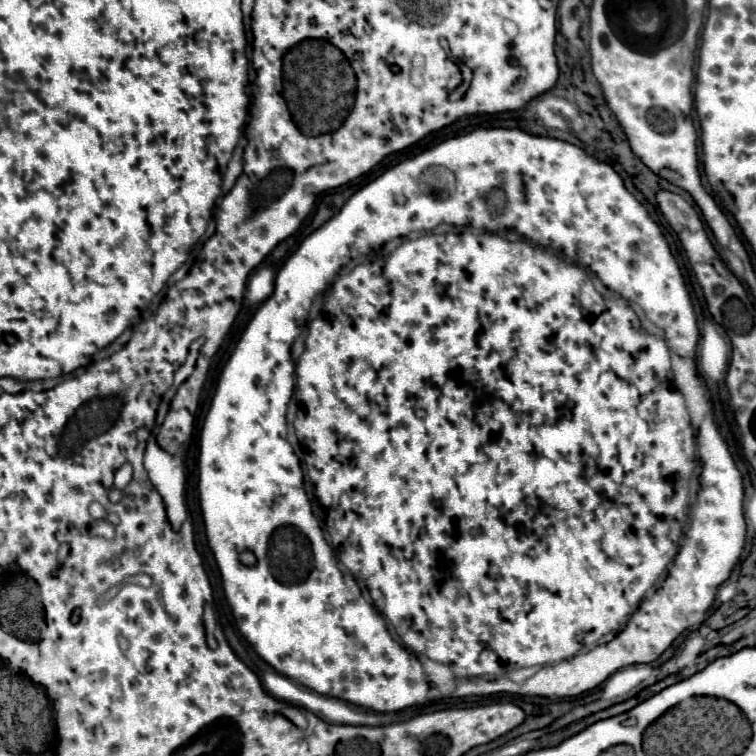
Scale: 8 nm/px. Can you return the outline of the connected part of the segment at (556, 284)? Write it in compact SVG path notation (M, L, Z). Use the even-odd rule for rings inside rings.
M479 128L479 130L473 130L471 134L457 136L457 138L451 138L451 140L445 140L445 142L441 142L441 144L437 144L437 146L425 150L423 154L413 156L413 158L409 158L409 160L405 160L405 162L401 162L401 164L389 168L385 174L381 174L381 176L375 178L371 184L367 184L367 186L361 188L357 194L353 194L353 196L345 202L345 206L339 210L339 214L335 214L335 216L333 216L331 220L327 220L321 228L317 228L313 234L309 234L309 236L301 242L301 246L297 248L297 252L295 252L293 256L289 256L287 262L283 264L283 268L279 270L277 280L275 280L275 290L273 290L273 294L271 294L271 296L261 304L261 308L255 312L255 316L251 318L249 326L245 328L245 332L243 332L239 344L235 346L235 352L231 354L229 362L225 364L225 368L223 368L221 376L219 376L219 382L217 382L217 392L215 392L215 396L213 396L211 408L209 408L207 416L205 416L205 424L203 424L203 430L201 430L201 448L199 448L199 498L201 498L203 520L205 520L205 532L207 532L209 546L211 546L211 550L213 550L213 554L215 554L215 560L217 560L217 566L219 566L219 572L221 572L221 578L223 578L223 590L225 590L227 602L229 602L229 606L231 606L231 610L233 610L235 622L237 622L241 634L243 634L243 636L249 640L249 644L257 650L257 654L259 654L267 664L271 664L279 674L285 674L285 676L289 676L291 680L295 680L295 682L299 682L299 684L303 684L303 686L307 686L307 688L311 688L311 690L315 690L315 692L319 692L319 694L323 694L323 696L331 696L331 698L347 700L347 702L351 702L351 704L355 704L355 706L361 706L361 708L367 708L367 710L375 710L375 712L397 712L397 710L409 708L409 706L413 706L413 704L423 704L427 698L428 700L426 703L433 699L439 699L441 696L447 696L447 694L451 694L453 686L455 686L453 696L485 696L485 694L497 694L497 692L529 694L529 696L547 696L547 698L551 698L551 696L557 696L557 698L579 696L579 694L583 694L583 692L587 692L587 690L593 690L593 688L597 688L599 684L603 684L613 672L617 672L617 670L623 668L623 666L641 664L641 662L653 662L655 658L659 658L659 656L671 646L671 642L673 642L683 630L688 630L693 624L702 624L706 619L709 606L711 606L713 600L715 600L717 586L729 578L729 574L731 574L731 570L733 570L737 558L741 556L743 544L745 544L743 480L741 480L741 472L737 470L737 466L735 466L735 462L733 462L733 458L731 458L731 452L729 452L725 440L721 438L721 434L719 434L719 430L717 430L717 426L715 426L712 416L707 415L703 422L701 422L699 430L697 430L699 458L701 458L703 466L701 466L701 474L699 474L699 492L697 492L697 500L695 500L690 506L689 527L684 534L687 506L689 506L689 488L687 488L687 484L689 484L691 472L693 472L693 468L695 468L695 458L697 458L697 456L695 456L696 428L691 424L693 420L691 420L691 416L689 416L687 410L685 410L685 402L683 402L681 392L679 392L679 390L675 388L675 384L673 384L671 362L669 362L669 348L667 348L665 340L659 338L659 336L649 336L649 334L643 334L643 332L641 332L639 318L637 318L635 312L629 308L627 300L639 304L641 310L645 312L645 316L647 316L657 328L663 330L665 338L693 338L693 344L699 340L699 330L697 330L697 318L695 318L695 312L693 312L693 304L691 304L691 300L689 300L689 292L687 292L687 288L685 288L685 280L683 280L683 276L681 276L681 272L679 272L679 266L677 266L677 262L675 262L675 258L673 258L673 254L671 254L671 250L669 250L669 244L667 244L667 240L663 238L659 226L649 218L647 210L645 210L645 208L633 198L633 194L629 194L629 192L625 190L623 180L619 178L619 174L617 174L609 164L599 162L599 160L587 156L581 148L577 148L577 146L573 146L573 144L567 144L567 142L563 142L563 140L555 140L555 138L539 138L539 136L531 136L531 134L525 134L525 132L521 132L521 130ZM431 164L445 166L445 168L455 168L457 190L455 190L455 194L453 194L449 200L433 200L433 198L421 194L421 190L419 190L419 174L421 174L427 166L431 166ZM491 188L503 188L503 190L507 192L507 198L509 198L509 210L505 210L505 216L501 216L501 218L497 218L497 220L489 220L489 218L487 218L485 204L483 204L483 202L485 202L483 196L485 196L487 190L491 190ZM467 223L470 223L473 228L479 228L479 230L487 230L485 224L499 224L499 228L515 228L515 230L517 230L519 234L523 234L527 240L509 242L509 240L505 240L505 238L501 238L501 236L497 236L497 234L491 234L491 232L487 232L487 234L465 232L465 234L421 236L421 238L417 238L417 240L407 240L407 242L403 242L403 244L401 244L393 254L389 254L387 258L375 258L375 260L369 262L369 264L361 264L361 266L357 266L357 268L355 268L353 272L349 272L347 276L339 276L339 278L335 278L335 276L339 274L339 270L341 270L342 266L345 266L351 258L368 255L369 253L372 253L375 248L381 248L381 244L385 244L385 242L389 242L389 240L393 240L393 238L401 238L401 236L407 236L407 234L411 234L411 232L427 232L427 230L433 230L433 228L437 228L437 226L441 224L460 224L460 226L463 226ZM563 256L569 256L571 260L577 260L579 264L587 266L591 272L595 272L595 274L599 276L599 280L601 280L611 292L617 292L617 296L625 296L625 300L623 300L623 298L619 298L619 300L605 300L599 292L595 292L595 288L591 286L591 280L587 278L585 270L583 270L581 266L569 262L569 260L563 258ZM325 292L327 292L327 296L325 296L323 312L325 312L327 318L323 318L323 320L313 320L313 322L309 324L309 336L307 336L305 352L303 352L303 356L299 358L299 362L293 362L293 358L291 358L291 344L293 344L293 340L301 334L301 326L305 324L307 314L309 314L313 302L317 300L317 296L323 296ZM291 396L297 396L297 402L299 402L299 414L297 414L295 424L293 424L293 426L295 426L295 434L297 434L297 438L299 438L299 442L301 442L301 446L303 446L303 452L305 452L305 462L307 462L307 470L309 470L309 480L313 486L313 494L315 494L317 502L325 508L325 514L327 514L325 524L327 524L327 532L329 532L331 538L333 538L331 544L333 544L335 550L325 542L325 538L323 538L323 530L321 530L317 518L313 516L311 500L307 498L307 492L305 492L305 486L303 486L303 472L301 472L299 458L297 458L297 454L293 452L293 448L291 448L291 444L289 444L289 440L287 440L287 418L285 418L285 412L287 412L287 404L289 404ZM337 556L339 556L339 562L341 562L341 564L343 564L353 576L357 576L357 578L361 578L361 580L365 582L365 586L367 586L367 590L369 590L369 594L371 594L371 598L373 598L373 604L375 604L377 608L375 608L373 604L369 604L369 602L363 598L363 594L361 594L361 590L359 590L355 578L353 578L351 574L343 574L343 572L339 570L339 566L337 566ZM671 560L673 560L673 564L671 564L671 568L669 568L667 578L665 578L665 580L661 582L661 586L649 596L649 600L645 600L645 604L641 604L641 608L637 608L639 602L645 598L647 590L649 590L649 588L651 588L651 586L653 586L653 584L655 584L655 582L667 572L667 564L669 564ZM379 612L381 612L381 614L383 614L383 616L395 626L395 630L397 630L397 634L401 636L401 640L403 640L403 642L405 642L415 654L409 652L399 638L394 638L395 640L393 640L393 636L389 634L389 630L387 626L385 626L385 620L383 620L383 616L381 616ZM623 626L625 626L625 632L619 632L611 642L595 646L597 640L599 640L601 636L605 636L605 634L609 634L609 632L615 632L615 630L619 630L619 628L623 628ZM585 646L589 646L589 648L595 646L595 648L589 650L589 652L585 652L585 654L577 654L577 656L575 656L575 652L579 652L579 650L585 648ZM435 660L437 660L437 662L443 662L443 664L447 664L447 666L451 666L451 668L455 668L453 672L455 672L457 678L473 678L473 680L455 680L451 668L447 668L447 666L443 666L443 664L437 664ZM521 668L535 668L535 670L533 670L531 678L525 680L525 682L521 682L521 684L509 680L509 674L515 672L515 670L521 670Z

